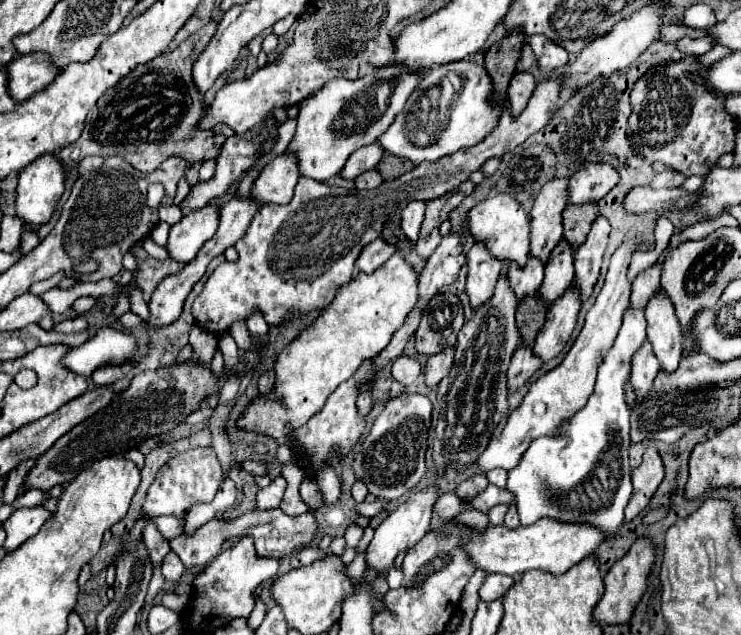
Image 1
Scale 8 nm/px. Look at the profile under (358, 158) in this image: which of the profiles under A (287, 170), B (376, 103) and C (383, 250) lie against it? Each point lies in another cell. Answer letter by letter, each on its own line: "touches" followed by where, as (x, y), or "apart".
A: apart
B: touches (355, 151)
C: apart

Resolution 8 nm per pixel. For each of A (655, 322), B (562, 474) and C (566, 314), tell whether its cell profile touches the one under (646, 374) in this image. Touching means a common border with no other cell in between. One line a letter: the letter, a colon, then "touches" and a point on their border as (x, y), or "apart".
A: touches (654, 354)
B: touches (632, 358)
C: apart

